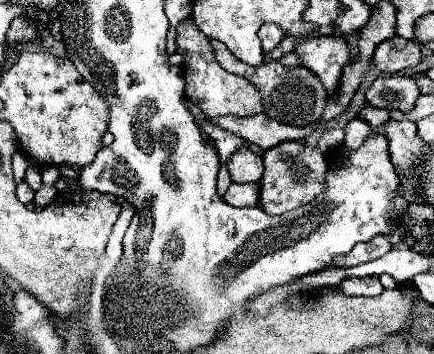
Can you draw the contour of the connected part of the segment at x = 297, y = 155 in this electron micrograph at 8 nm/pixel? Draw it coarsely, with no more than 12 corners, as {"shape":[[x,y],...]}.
{"shape":[[285,141],[263,153],[261,209],[281,215],[323,191],[319,147]]}

